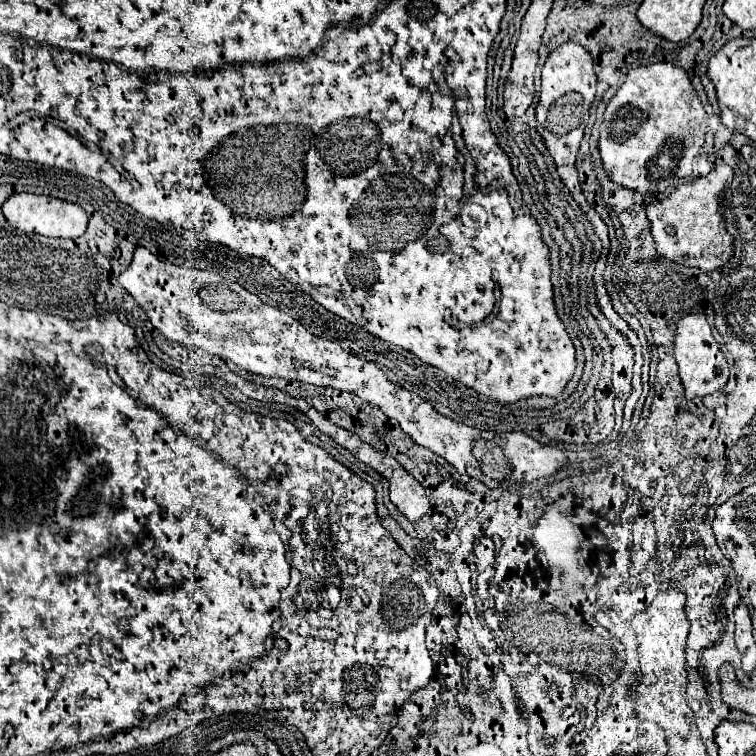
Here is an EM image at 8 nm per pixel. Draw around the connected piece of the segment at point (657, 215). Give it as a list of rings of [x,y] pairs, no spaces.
[[[721,165],[705,177],[681,183],[665,199],[647,205],[647,217],[651,219],[651,235],[655,239],[657,253],[685,267],[697,267],[703,273],[721,269],[733,257],[735,241],[725,227],[721,199],[721,193],[731,181],[733,169],[729,165]]]

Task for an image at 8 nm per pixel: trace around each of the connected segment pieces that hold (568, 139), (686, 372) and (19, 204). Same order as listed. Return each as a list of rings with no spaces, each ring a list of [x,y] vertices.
[[[563,43],[557,49],[553,49],[547,55],[547,61],[543,65],[541,71],[541,97],[535,109],[535,117],[537,117],[537,131],[543,137],[551,157],[557,163],[557,171],[563,179],[563,183],[567,185],[567,189],[573,193],[573,199],[583,207],[583,211],[587,213],[587,219],[595,225],[595,233],[601,237],[603,241],[603,249],[611,247],[609,243],[609,229],[607,223],[599,217],[599,213],[595,211],[595,207],[587,201],[585,193],[581,191],[579,185],[579,173],[575,169],[575,159],[579,153],[579,145],[583,139],[583,131],[587,127],[587,119],[589,119],[589,107],[595,101],[595,85],[597,85],[597,77],[593,71],[593,57],[589,55],[589,51],[585,47],[581,47],[579,43]]]
[[[691,313],[685,315],[677,323],[675,331],[675,359],[679,365],[679,377],[685,387],[685,397],[695,399],[695,397],[705,397],[713,391],[719,391],[721,387],[727,385],[729,379],[729,363],[719,349],[719,343],[713,337],[711,325],[707,323],[703,313]]]
[[[13,193],[3,203],[3,215],[15,229],[21,229],[23,233],[39,233],[39,235],[45,235],[45,237],[77,239],[87,229],[87,215],[79,205],[61,201],[61,199],[53,199],[53,197],[47,197],[47,195]]]

